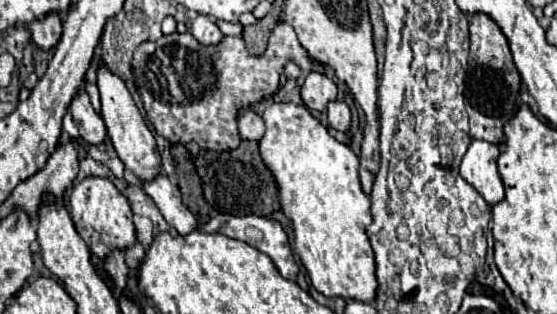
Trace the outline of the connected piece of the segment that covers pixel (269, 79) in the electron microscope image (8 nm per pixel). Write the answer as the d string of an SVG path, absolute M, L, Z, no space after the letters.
M279 22L271 32L263 56L253 58L243 38L225 36L217 46L201 46L189 32L161 36L157 42L143 42L133 54L133 76L155 132L171 144L195 140L201 150L231 150L241 138L237 132L237 114L241 106L251 106L269 98L279 88L285 62L293 60L303 70L319 70L299 44L293 26Z

